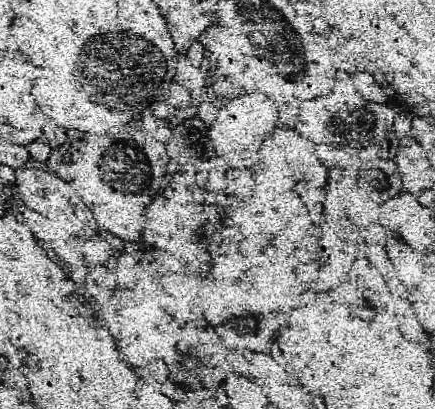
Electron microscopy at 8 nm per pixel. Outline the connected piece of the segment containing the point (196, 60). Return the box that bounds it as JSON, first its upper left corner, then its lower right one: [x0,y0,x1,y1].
[186,44,204,68]

